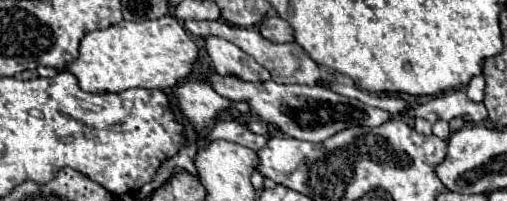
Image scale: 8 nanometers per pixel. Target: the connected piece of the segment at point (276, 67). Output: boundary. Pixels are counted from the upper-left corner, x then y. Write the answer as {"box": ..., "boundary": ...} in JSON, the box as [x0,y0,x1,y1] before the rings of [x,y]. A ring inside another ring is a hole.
{"box":[184,21,330,85],"boundary":[[[186,21],[184,23],[186,29],[196,35],[196,37],[206,37],[206,35],[216,35],[216,37],[222,37],[230,43],[234,43],[236,47],[240,47],[244,53],[252,55],[256,59],[258,65],[266,67],[272,75],[274,81],[278,83],[300,83],[300,85],[314,85],[316,81],[320,79],[326,79],[330,81],[330,73],[316,65],[296,43],[284,43],[284,45],[278,45],[278,43],[272,43],[268,39],[264,39],[258,31],[254,29],[246,29],[246,27],[234,27],[234,25],[226,25],[224,21]]]}

